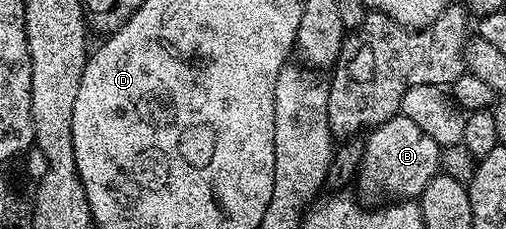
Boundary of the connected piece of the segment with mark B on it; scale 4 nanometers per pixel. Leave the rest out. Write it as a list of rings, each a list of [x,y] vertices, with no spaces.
[[[400,113],[374,128],[366,136],[365,153],[359,165],[357,176],[357,188],[359,187],[360,195],[358,195],[358,198],[367,205],[379,205],[386,199],[391,201],[415,201],[422,195],[425,185],[429,185],[429,181],[433,181],[433,177],[440,174],[440,171],[441,148],[439,143],[433,141],[433,137],[429,137],[429,133],[424,133],[416,123],[409,121],[409,117]]]

